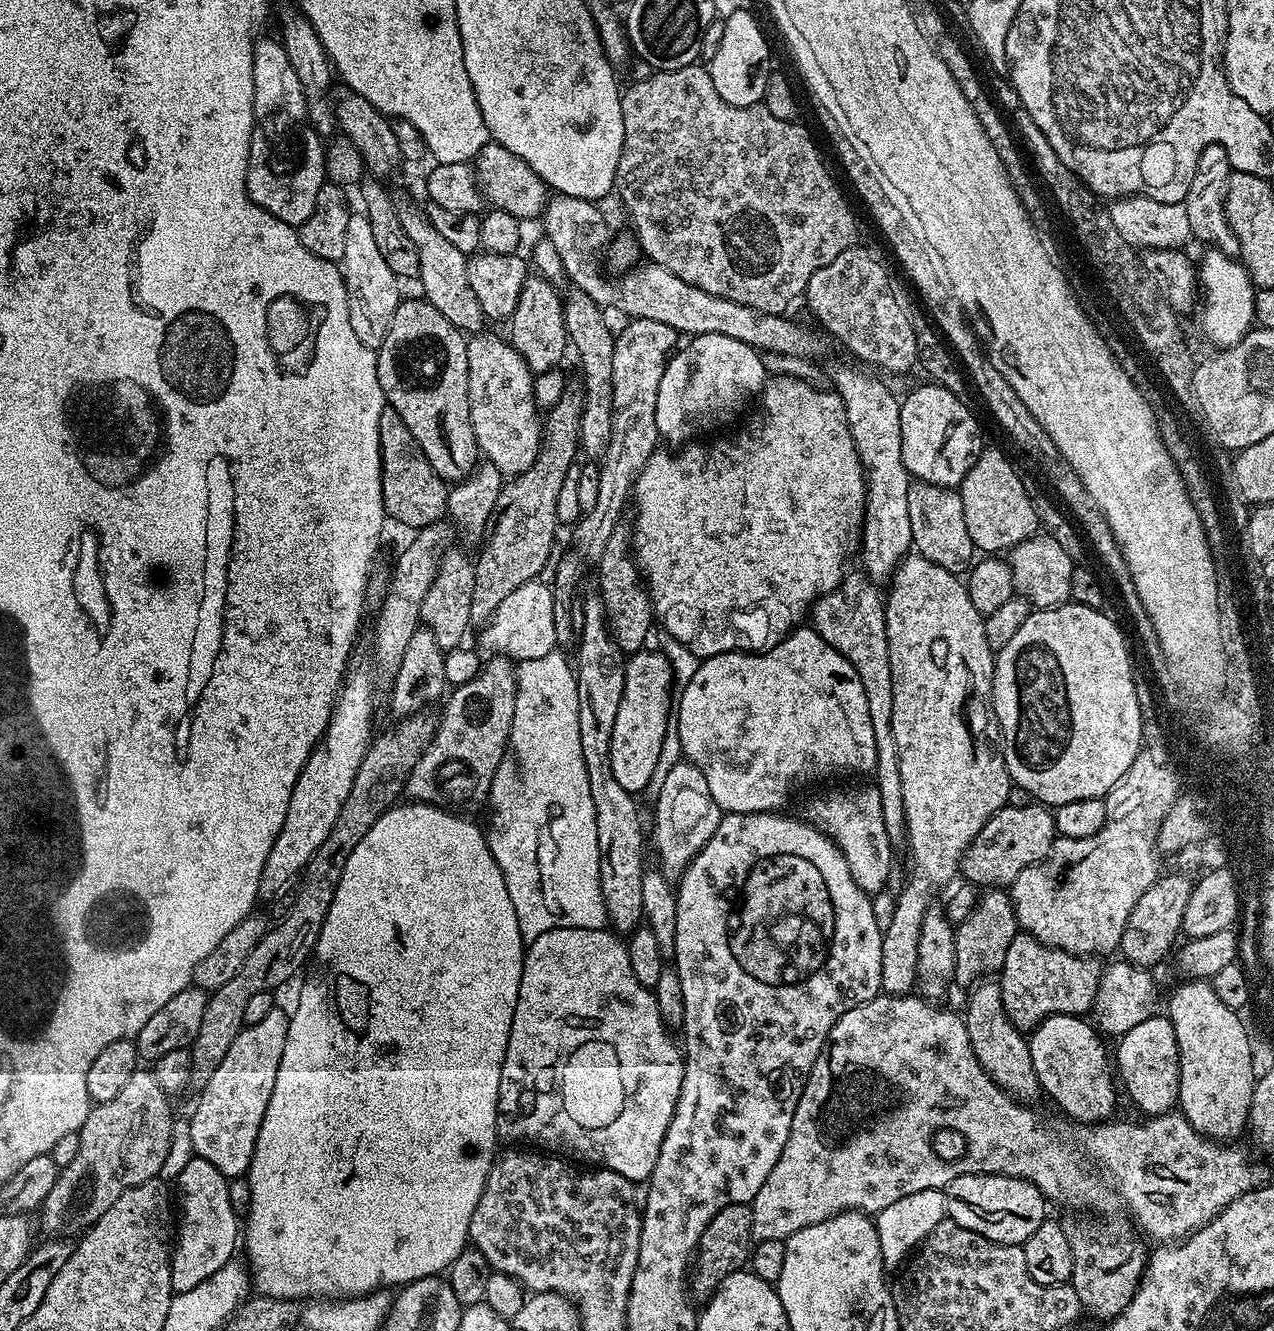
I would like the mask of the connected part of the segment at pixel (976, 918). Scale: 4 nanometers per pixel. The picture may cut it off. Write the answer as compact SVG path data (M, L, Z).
M988 890L977 899L974 910L961 924L955 925L956 975L955 983L975 985L977 982L999 973L1006 962L1006 950L1014 942L1018 925L1012 897L1004 890Z

